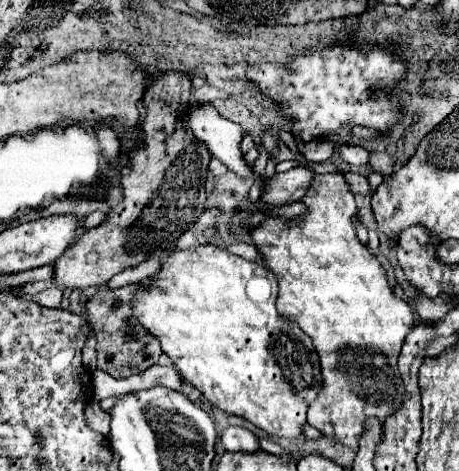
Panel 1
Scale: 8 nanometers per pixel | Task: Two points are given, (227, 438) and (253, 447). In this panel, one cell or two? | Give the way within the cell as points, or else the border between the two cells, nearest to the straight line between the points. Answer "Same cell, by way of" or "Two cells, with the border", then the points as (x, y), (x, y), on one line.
Same cell, by way of (233, 430)

